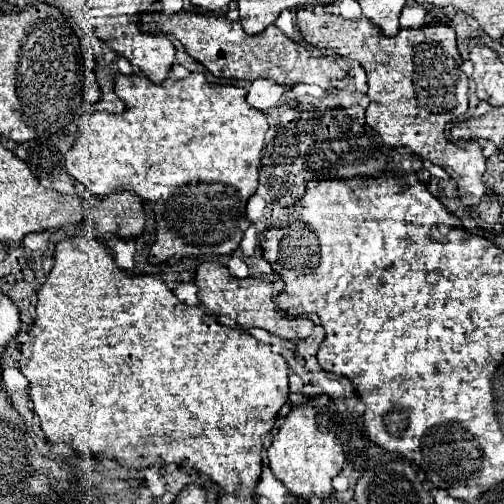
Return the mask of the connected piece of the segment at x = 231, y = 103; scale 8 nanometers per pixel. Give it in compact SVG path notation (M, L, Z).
M190 72L184 80L170 82L170 84L166 80L162 84L152 84L146 76L140 76L140 74L116 74L114 76L114 92L118 94L120 100L124 100L126 110L120 116L112 116L108 112L100 112L100 110L92 108L90 112L86 112L80 118L80 122L78 122L78 140L74 142L74 146L66 154L66 172L72 178L76 178L78 182L86 184L88 190L96 196L106 196L106 192L116 192L116 190L132 190L132 192L140 194L140 198L144 202L150 204L150 208L156 216L156 222L158 222L158 236L156 236L156 242L150 248L150 258L148 258L152 264L162 264L172 256L212 258L212 256L232 254L240 246L242 236L244 236L246 228L250 226L250 222L246 218L246 202L258 188L258 166L260 166L262 150L264 150L264 136L270 128L268 120L266 120L266 114L252 108L246 102L246 88L208 82L202 72Z

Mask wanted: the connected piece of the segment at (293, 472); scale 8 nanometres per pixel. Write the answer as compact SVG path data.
M330 396L308 398L304 404L290 408L268 448L274 476L296 498L326 498L334 492L332 478L342 470L344 450L334 434L332 416L336 416L336 406Z

